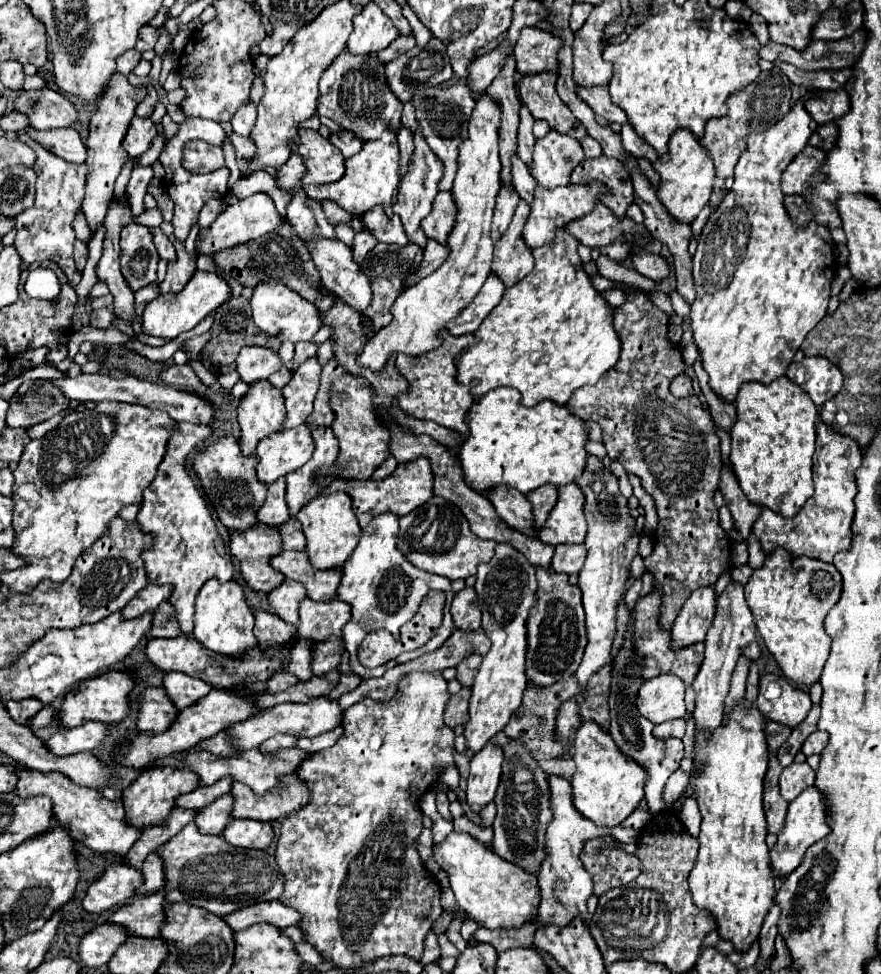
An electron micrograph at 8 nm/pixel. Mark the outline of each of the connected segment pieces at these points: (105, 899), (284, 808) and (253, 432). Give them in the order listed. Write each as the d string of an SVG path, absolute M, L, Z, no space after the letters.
M110 864L100 878L96 878L82 900L82 908L90 914L102 914L110 908L122 906L134 896L134 890L142 886L142 874L126 864Z
M286 774L286 778L282 778L282 786L274 786L274 790L268 790L262 796L254 794L246 784L234 780L230 794L234 798L232 818L250 818L260 822L280 820L306 806L310 798L308 786L296 774Z
M268 380L252 382L248 392L238 404L238 424L242 430L240 448L242 454L250 456L256 450L256 444L272 434L282 430L286 418L282 390L274 388Z

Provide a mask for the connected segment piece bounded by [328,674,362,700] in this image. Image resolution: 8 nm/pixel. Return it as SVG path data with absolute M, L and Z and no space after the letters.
M340 674L340 682L338 682L338 686L332 690L332 694L328 696L330 700L340 700L340 696L342 694L346 694L348 690L354 690L358 684L360 684L360 676L356 676L356 674Z

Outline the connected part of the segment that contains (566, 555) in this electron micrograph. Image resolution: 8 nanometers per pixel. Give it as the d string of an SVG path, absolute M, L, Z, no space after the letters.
M562 544L562 546L556 546L552 568L556 572L574 574L574 572L580 572L580 568L584 566L584 558L586 558L586 548L582 544L570 544L570 546Z

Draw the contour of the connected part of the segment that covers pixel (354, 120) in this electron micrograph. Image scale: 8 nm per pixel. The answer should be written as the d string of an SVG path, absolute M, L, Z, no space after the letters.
M348 48L330 64L328 70L324 70L320 78L320 96L318 96L318 116L326 116L342 130L354 132L356 138L362 142L374 140L380 136L380 130L394 130L398 132L402 128L400 116L402 116L402 102L392 94L392 90L386 86L386 70L384 62L378 62L374 54L370 56L356 56L350 54Z

